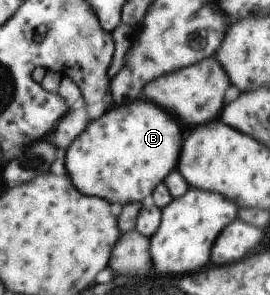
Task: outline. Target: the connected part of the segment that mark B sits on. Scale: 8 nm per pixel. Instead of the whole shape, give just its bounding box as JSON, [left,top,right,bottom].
[65,101,181,207]

